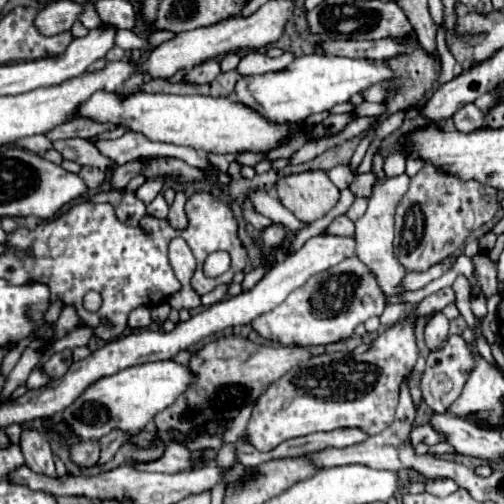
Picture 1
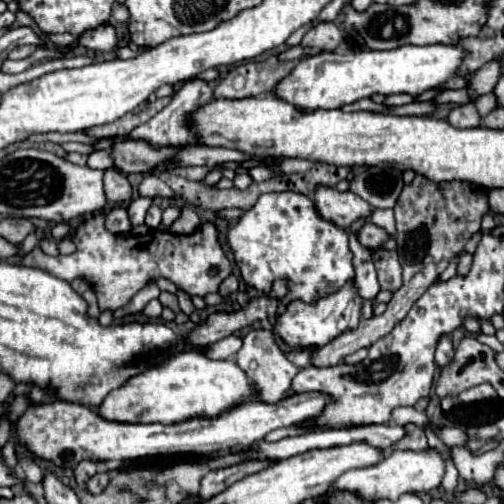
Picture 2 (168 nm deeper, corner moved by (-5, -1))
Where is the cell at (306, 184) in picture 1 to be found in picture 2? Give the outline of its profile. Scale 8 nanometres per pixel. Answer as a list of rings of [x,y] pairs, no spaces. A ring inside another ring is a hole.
[[[319,186],[315,192],[315,204],[317,204],[319,214],[325,220],[329,220],[345,230],[355,220],[369,218],[369,214],[373,214],[373,206],[369,206],[369,202],[365,202],[363,198],[359,198],[351,190],[339,192],[335,188]]]

